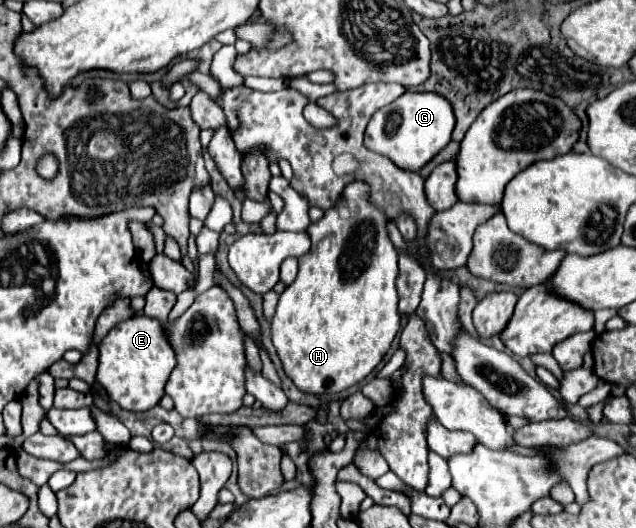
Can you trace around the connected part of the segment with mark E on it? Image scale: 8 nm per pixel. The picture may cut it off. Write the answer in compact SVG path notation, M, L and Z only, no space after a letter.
M136 315L120 321L102 339L100 365L96 381L108 391L110 399L128 411L148 411L164 395L164 385L176 367L176 355L166 339L164 325L158 319Z

